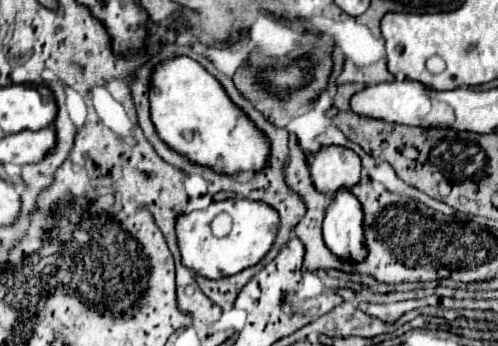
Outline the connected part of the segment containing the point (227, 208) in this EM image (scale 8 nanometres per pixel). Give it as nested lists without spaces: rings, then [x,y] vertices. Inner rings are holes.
[[[244,198],[212,202],[212,206],[206,210],[196,210],[196,212],[178,216],[176,234],[182,250],[182,262],[204,278],[224,278],[224,276],[238,274],[244,268],[258,264],[268,254],[268,250],[276,240],[278,226],[280,226],[280,216],[276,214],[276,210],[272,210],[272,206],[264,202],[254,202]],[[222,212],[232,218],[232,230],[228,236],[216,238],[210,232],[212,230],[210,224],[212,224],[212,218],[216,218]]]

